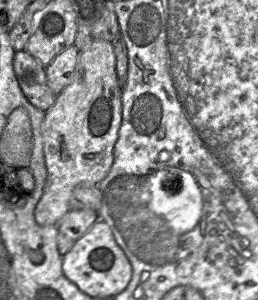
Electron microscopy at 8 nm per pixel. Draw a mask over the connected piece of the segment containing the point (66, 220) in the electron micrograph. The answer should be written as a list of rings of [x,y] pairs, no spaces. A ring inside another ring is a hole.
[[[91,209],[69,210],[57,225],[57,248],[63,257],[91,227],[99,220],[97,212]]]

